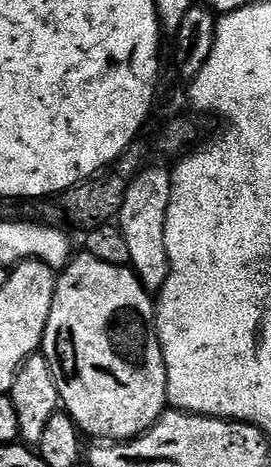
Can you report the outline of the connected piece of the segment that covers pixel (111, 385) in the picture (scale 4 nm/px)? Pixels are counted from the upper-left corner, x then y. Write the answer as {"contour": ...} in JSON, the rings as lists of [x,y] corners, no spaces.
{"contour":[[[87,253],[77,254],[69,259],[67,267],[59,272],[56,281],[56,292],[54,301],[50,305],[50,317],[46,321],[44,330],[44,341],[42,344],[42,354],[48,358],[50,369],[54,373],[54,381],[58,385],[60,402],[63,410],[75,422],[85,436],[93,435],[96,441],[127,441],[136,438],[137,435],[144,434],[156,422],[160,420],[168,402],[168,370],[164,364],[164,354],[160,348],[160,339],[156,336],[156,308],[153,296],[145,289],[139,277],[131,266],[119,267],[118,265],[106,265],[106,261],[98,261],[98,257]]]}

